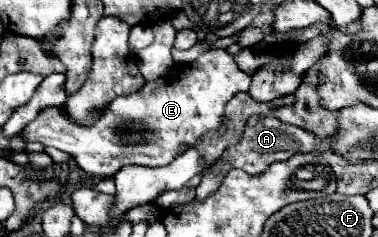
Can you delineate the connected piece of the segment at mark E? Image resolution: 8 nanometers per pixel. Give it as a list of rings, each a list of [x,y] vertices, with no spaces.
[[[211,49],[195,61],[173,69],[167,77],[145,83],[137,93],[117,97],[91,127],[75,125],[61,109],[47,107],[19,135],[69,153],[85,173],[97,177],[111,177],[125,165],[161,167],[175,159],[181,143],[195,145],[207,131],[219,129],[227,101],[235,93],[249,91],[249,85],[251,75],[235,65],[227,49]]]

